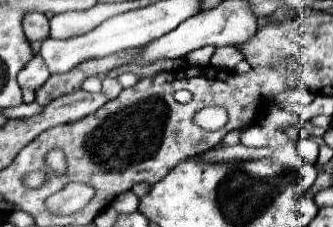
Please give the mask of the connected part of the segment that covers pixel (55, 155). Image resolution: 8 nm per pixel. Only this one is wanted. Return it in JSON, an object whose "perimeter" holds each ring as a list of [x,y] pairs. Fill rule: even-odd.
{"perimeter":[[[53,149],[47,154],[47,165],[57,172],[63,172],[67,168],[64,153],[60,149]]]}

